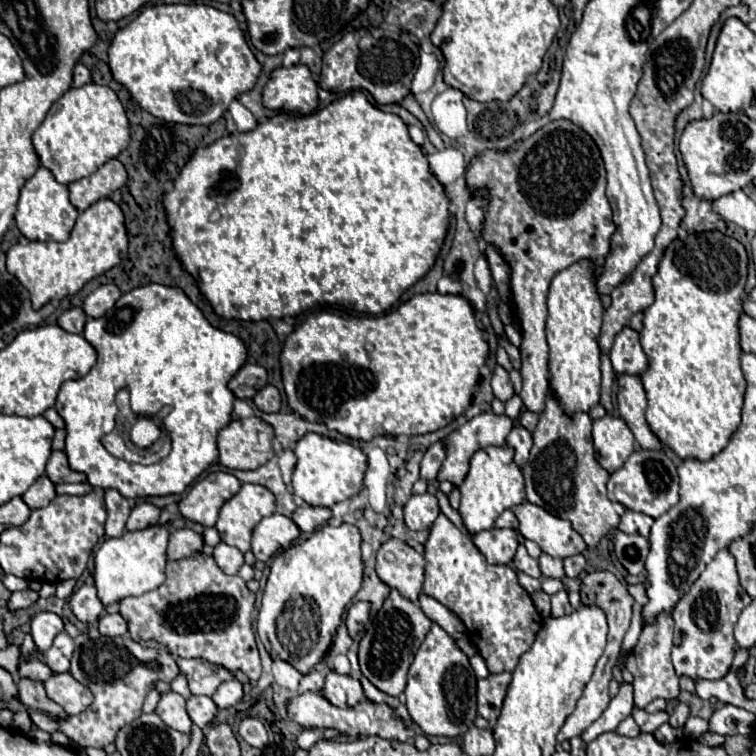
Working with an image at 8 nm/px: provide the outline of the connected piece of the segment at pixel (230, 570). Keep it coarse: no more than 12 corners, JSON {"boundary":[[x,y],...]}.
{"boundary":[[226,543],[214,547],[214,561],[234,575],[244,565],[244,555]]}

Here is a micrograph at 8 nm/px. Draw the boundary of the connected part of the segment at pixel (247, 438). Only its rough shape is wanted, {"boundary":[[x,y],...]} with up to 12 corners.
{"boundary":[[260,417],[218,433],[220,463],[258,469],[274,457],[274,429]]}

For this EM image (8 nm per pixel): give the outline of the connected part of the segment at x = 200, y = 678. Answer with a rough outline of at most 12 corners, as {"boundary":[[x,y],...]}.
{"boundary":[[178,659],[194,695],[214,695],[234,679],[226,667],[206,659]]}

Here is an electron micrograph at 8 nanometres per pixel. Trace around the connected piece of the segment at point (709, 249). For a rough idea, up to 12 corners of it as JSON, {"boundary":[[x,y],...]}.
{"boundary":[[680,233],[652,277],[646,421],[680,459],[740,425],[744,245]]}

